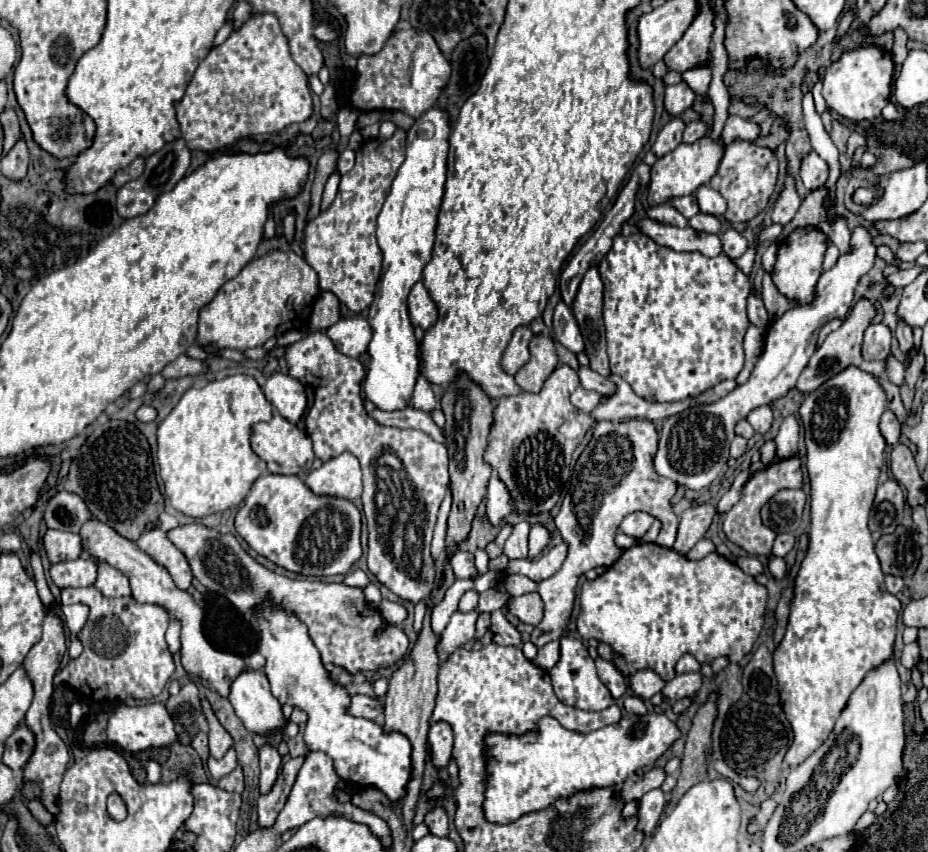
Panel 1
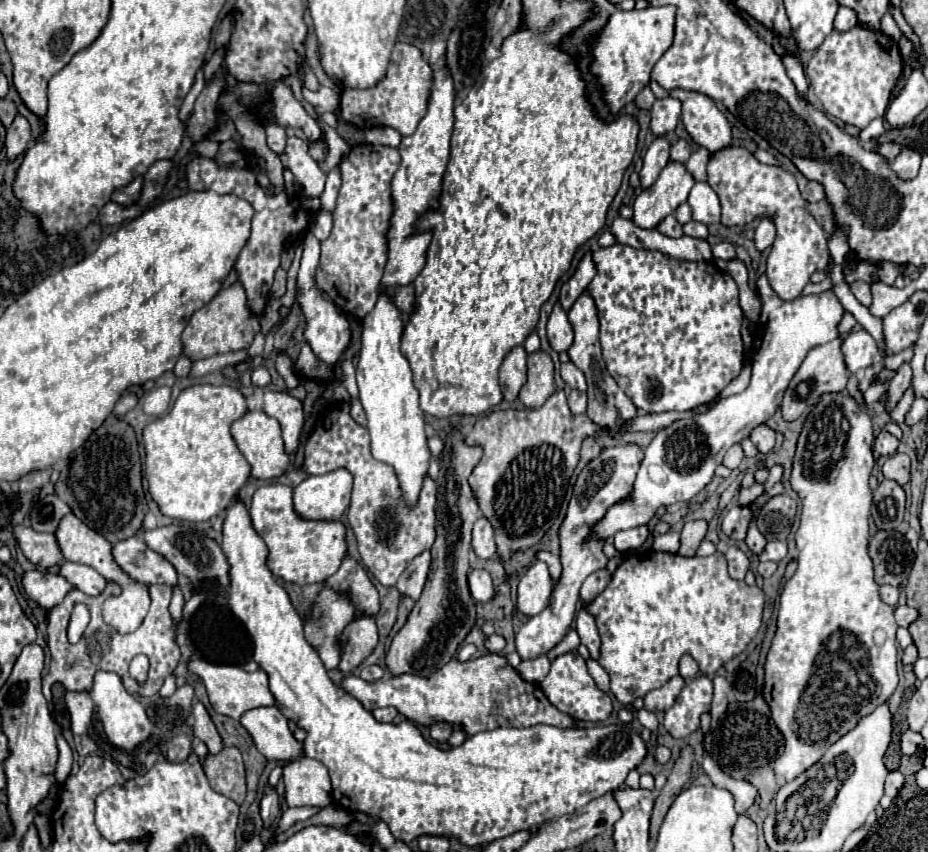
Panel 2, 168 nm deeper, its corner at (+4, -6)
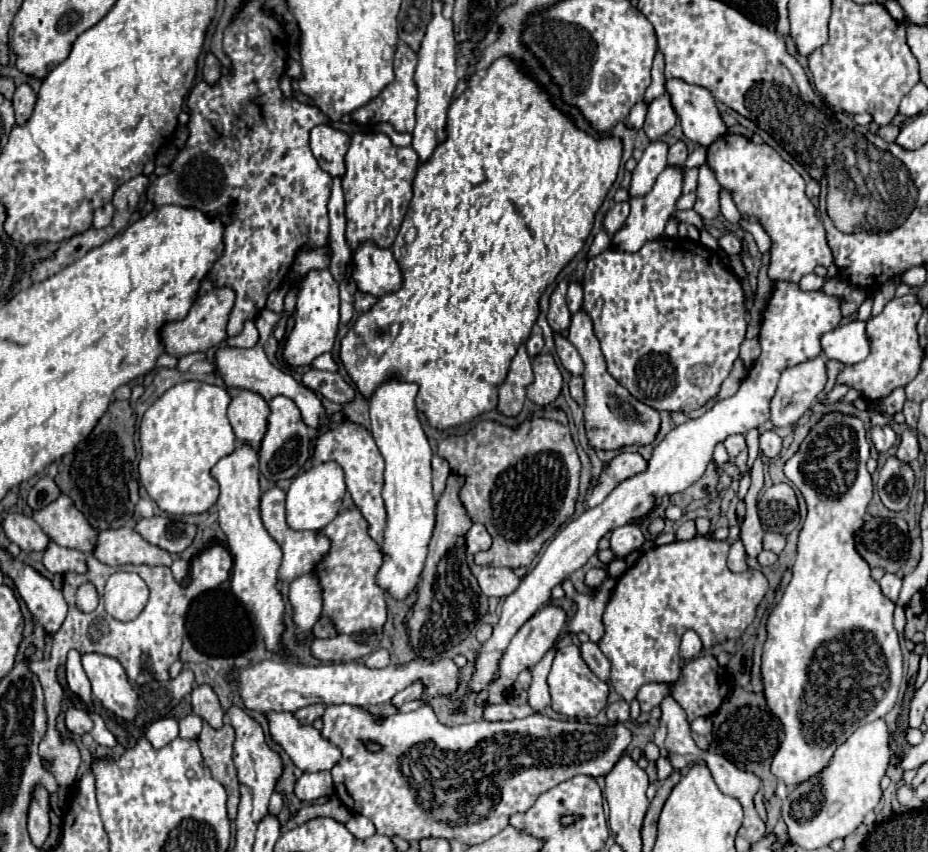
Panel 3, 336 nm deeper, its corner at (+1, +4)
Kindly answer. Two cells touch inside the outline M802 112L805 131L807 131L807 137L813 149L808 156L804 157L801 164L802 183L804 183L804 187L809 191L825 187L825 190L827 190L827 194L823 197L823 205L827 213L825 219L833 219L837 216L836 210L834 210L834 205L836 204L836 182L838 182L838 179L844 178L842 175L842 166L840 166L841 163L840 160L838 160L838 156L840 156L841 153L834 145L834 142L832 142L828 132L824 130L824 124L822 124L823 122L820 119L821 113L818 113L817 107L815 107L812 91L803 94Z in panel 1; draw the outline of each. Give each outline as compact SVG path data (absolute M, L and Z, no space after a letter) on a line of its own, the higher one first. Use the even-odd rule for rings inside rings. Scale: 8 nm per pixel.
M812 91L803 94L802 98L802 112L803 121L805 124L805 131L811 148L814 152L821 156L826 164L828 164L829 178L824 184L827 194L823 197L823 205L827 216L825 219L833 219L837 216L834 205L836 204L836 182L838 179L844 178L842 166L840 166L840 152L832 142L830 135L824 130L824 124L820 119L821 113L818 113L815 107L815 100Z
M814 151L804 157L801 164L801 179L809 191L824 187L829 178L829 169L826 161Z

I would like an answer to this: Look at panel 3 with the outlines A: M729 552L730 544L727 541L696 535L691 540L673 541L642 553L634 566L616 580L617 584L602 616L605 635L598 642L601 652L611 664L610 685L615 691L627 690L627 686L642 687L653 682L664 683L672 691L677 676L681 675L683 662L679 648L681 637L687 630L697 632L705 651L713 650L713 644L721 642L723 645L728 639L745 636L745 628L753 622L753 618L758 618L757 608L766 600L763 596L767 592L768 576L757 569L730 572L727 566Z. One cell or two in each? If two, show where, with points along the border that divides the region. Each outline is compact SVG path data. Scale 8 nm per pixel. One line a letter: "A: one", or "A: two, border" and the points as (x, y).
A: one

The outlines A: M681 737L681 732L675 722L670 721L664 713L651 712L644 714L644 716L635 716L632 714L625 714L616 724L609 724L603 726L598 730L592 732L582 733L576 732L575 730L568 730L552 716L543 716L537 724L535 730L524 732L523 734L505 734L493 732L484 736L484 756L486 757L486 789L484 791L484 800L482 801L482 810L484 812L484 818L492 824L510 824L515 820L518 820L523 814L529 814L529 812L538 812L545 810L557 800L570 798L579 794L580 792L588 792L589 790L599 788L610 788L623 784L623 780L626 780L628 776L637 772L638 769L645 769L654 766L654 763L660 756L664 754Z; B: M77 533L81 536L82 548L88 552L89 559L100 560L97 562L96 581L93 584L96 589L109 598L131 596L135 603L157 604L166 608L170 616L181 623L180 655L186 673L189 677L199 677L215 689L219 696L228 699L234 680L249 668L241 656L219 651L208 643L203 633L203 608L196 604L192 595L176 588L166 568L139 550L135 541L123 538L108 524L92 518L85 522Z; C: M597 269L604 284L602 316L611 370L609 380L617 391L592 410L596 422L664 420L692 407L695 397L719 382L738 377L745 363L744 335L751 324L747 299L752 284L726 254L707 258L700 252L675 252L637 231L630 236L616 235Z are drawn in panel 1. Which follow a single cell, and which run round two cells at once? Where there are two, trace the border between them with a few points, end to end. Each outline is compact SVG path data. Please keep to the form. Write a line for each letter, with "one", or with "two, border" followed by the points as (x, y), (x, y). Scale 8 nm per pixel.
A: one
B: two, border (98, 561), (109, 563), (127, 578), (131, 595)
C: two, border (611, 374), (616, 373), (638, 395), (650, 400), (693, 400)

